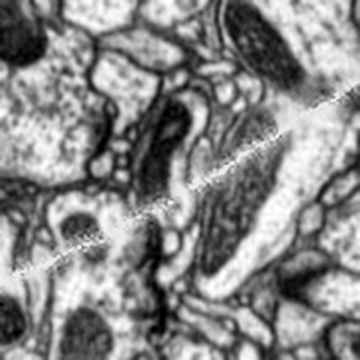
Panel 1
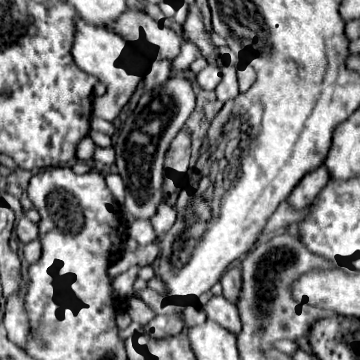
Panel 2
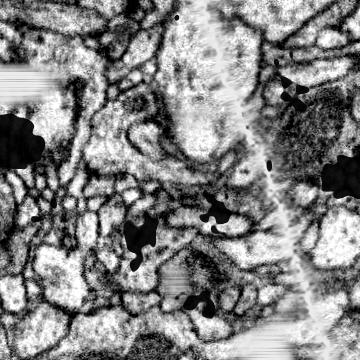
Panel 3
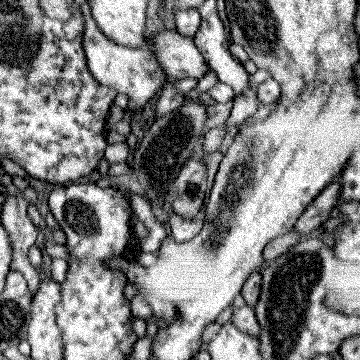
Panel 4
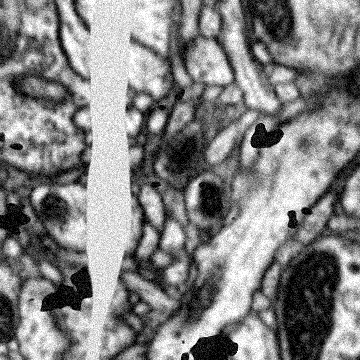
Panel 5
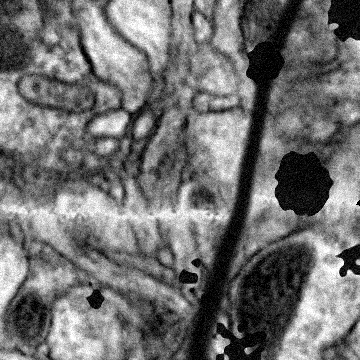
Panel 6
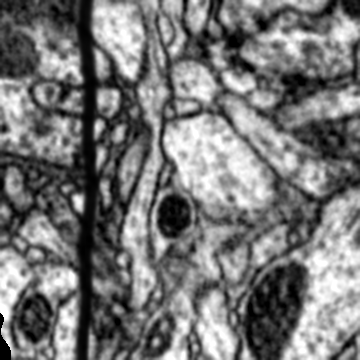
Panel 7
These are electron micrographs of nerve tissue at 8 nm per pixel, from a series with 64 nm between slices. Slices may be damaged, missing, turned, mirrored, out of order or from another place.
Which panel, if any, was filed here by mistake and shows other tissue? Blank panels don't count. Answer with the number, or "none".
3

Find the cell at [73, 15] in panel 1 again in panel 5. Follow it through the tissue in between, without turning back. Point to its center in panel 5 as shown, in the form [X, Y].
[143, 9]

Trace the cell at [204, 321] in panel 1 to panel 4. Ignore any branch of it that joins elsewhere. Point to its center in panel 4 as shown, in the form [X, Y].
[162, 307]

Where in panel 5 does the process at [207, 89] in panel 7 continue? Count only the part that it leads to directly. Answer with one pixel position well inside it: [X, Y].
[205, 61]

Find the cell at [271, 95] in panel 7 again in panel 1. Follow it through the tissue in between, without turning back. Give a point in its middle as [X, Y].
[252, 87]

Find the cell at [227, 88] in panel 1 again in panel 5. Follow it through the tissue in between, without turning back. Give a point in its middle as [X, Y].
[231, 95]

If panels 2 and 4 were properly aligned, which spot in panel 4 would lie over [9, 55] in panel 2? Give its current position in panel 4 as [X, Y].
[27, 72]

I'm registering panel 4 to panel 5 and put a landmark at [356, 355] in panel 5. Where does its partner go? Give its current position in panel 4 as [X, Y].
[333, 352]

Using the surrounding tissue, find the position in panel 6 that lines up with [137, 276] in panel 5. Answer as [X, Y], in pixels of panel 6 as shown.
[154, 283]

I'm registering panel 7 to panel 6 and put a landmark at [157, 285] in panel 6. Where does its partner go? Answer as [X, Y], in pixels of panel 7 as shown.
[115, 288]

